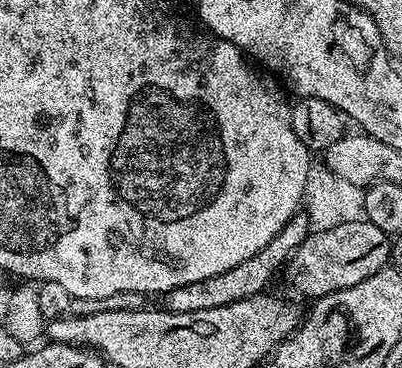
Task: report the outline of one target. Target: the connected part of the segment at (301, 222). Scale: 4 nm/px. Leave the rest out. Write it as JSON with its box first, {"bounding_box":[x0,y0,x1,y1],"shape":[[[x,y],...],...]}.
{"bounding_box":[165,213,310,313],"shape":[[[305,213],[293,215],[288,225],[284,225],[284,229],[280,229],[280,233],[276,233],[276,237],[272,237],[272,241],[264,245],[260,253],[252,253],[248,261],[240,261],[240,265],[232,265],[232,269],[224,273],[216,273],[216,277],[204,277],[204,281],[192,281],[192,285],[180,285],[165,292],[165,310],[172,313],[200,313],[204,309],[220,309],[220,305],[232,305],[232,301],[244,301],[263,294],[277,275],[279,278],[291,255],[310,234],[309,217]]]}

